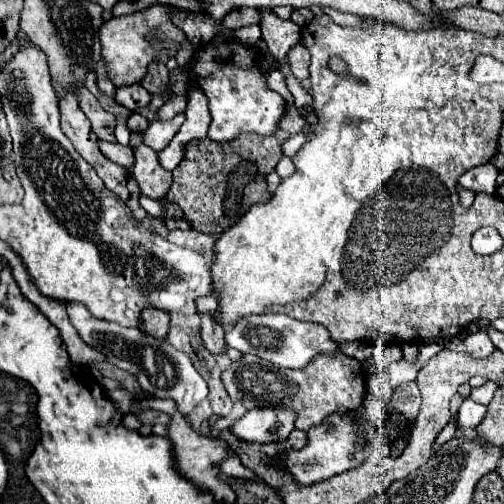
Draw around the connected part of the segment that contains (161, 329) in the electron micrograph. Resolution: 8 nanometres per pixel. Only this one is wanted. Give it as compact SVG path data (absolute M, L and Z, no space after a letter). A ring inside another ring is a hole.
M155 308L143 310L141 320L139 320L139 330L143 330L145 334L151 334L153 338L165 340L169 332L169 314Z

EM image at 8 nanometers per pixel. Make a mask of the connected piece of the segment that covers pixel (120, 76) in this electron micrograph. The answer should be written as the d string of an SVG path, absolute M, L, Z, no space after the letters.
M153 4L147 10L111 18L101 26L101 30L99 30L99 38L101 38L101 46L103 46L101 56L107 60L109 76L117 88L141 82L147 76L151 62L157 60L157 62L165 64L169 58L177 56L177 50L187 42L187 36L181 28L177 28L173 24L173 18L171 18L173 12L187 14L187 10L177 8L177 6Z

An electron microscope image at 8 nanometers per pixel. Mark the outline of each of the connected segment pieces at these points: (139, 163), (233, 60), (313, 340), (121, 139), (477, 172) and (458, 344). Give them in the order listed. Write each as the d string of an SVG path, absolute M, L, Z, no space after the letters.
M145 142L139 146L131 146L135 154L135 166L133 166L133 176L139 184L139 190L149 196L151 200L163 200L163 196L171 188L171 172L163 170L157 162L157 152L149 148Z
M229 40L221 46L207 44L199 50L197 58L191 62L191 72L197 86L209 98L209 112L211 112L211 126L209 138L211 140L231 140L237 138L241 132L257 132L257 134L271 134L277 128L279 118L285 112L285 100L271 92L265 86L263 74L255 68L255 50L249 46L239 44L237 40Z
M261 314L241 318L231 330L225 332L225 340L227 346L239 350L241 354L255 354L261 360L281 368L303 368L317 354L335 356L339 352L339 344L331 340L325 326L313 322L301 322L285 314Z
M117 116L117 126L115 126L115 136L117 136L117 142L119 144L129 144L129 138L131 138L131 130L127 126L127 118L125 116Z
M487 162L487 164L481 164L477 168L472 168L461 174L459 177L459 186L465 188L465 190L473 190L473 192L485 192L485 194L495 194L497 192L497 176L499 176L499 170Z
M475 332L475 334L469 334L465 340L447 340L445 342L447 348L453 348L461 354L467 354L469 358L475 358L475 360L483 360L487 356L491 356L497 348L493 346L493 342L489 340L487 332Z

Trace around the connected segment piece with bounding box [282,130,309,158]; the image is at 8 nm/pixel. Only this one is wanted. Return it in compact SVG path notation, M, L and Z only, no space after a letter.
M303 130L303 132L299 132L299 134L291 136L289 140L285 140L285 142L283 142L283 154L285 154L285 156L289 156L289 158L293 158L293 156L301 150L301 146L303 146L307 140L309 140L309 130Z

